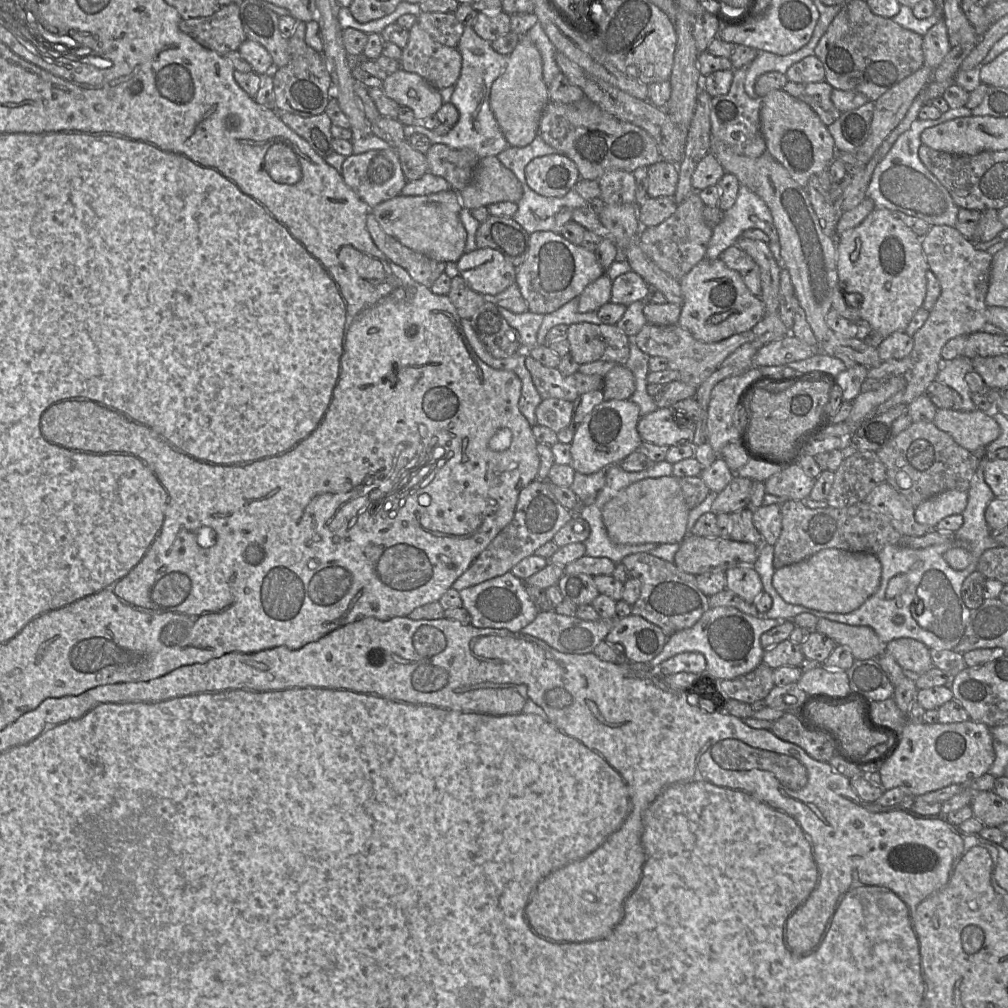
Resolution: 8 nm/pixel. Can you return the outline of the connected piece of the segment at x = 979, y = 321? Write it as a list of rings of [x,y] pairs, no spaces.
[[[933,225],[922,237],[922,248],[929,269],[937,277],[941,293],[924,325],[913,335],[914,347],[910,354],[913,367],[905,372],[907,378],[902,402],[910,404],[922,395],[936,379],[942,366],[941,351],[944,345],[958,336],[981,331],[986,319],[985,298],[989,289],[993,255],[977,249],[972,240],[964,237],[955,227]]]

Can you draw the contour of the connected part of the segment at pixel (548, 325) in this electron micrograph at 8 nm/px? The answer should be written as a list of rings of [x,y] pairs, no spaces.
[[[576,297],[560,307],[558,310],[546,314],[543,317],[542,324],[537,333],[537,345],[543,345],[546,343],[547,333],[557,325],[570,326],[578,323],[592,323],[601,324],[601,320],[598,318],[595,312],[580,313],[578,311],[579,297]]]

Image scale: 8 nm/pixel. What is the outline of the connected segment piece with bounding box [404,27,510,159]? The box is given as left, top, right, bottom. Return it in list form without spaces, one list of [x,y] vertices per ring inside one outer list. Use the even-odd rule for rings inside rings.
[[[464,27],[463,34],[457,45],[462,57],[459,79],[454,87],[446,93],[446,101],[452,103],[459,111],[457,123],[445,135],[437,135],[421,125],[404,126],[406,138],[415,134],[424,134],[432,144],[445,144],[453,149],[470,149],[480,159],[497,156],[510,145],[504,137],[489,103],[493,82],[505,71],[509,55],[494,51],[490,42],[479,37],[472,27]]]

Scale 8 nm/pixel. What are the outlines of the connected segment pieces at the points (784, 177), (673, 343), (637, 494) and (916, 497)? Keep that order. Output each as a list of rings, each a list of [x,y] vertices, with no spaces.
[[[712,135],[710,149],[725,172],[735,175],[742,186],[758,195],[768,206],[779,237],[780,255],[819,347],[830,355],[841,352],[867,368],[878,366],[881,359],[876,348],[867,345],[862,339],[837,334],[826,323],[826,315],[832,308],[834,290],[839,285],[837,240],[822,231],[807,188],[795,182],[767,151],[757,158],[739,155]]]
[[[647,323],[633,337],[635,345],[650,357],[656,356],[668,360],[670,368],[679,373],[679,381],[699,387],[720,366],[720,364],[735,350],[745,343],[755,340],[754,333],[749,330],[732,335],[718,342],[705,343],[696,340],[692,334],[678,325],[658,326]]]
[[[671,475],[644,479],[622,490],[604,505],[602,521],[615,544],[680,544],[688,535],[689,511],[678,479]]]
[[[915,422],[876,452],[886,469],[886,483],[902,494],[914,507],[948,490],[967,492],[980,456],[960,446],[934,422]]]

